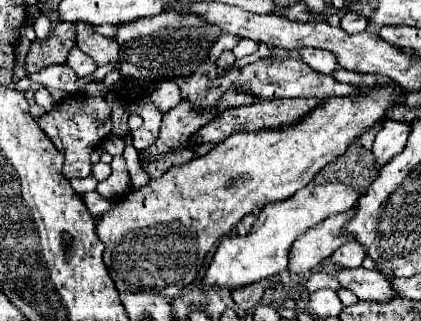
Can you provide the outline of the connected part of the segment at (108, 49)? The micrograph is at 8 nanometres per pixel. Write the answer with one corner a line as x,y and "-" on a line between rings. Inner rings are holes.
82,26
82,38
78,38
78,48
84,54
90,54
98,66
118,64
118,42
114,38
100,36
92,26

